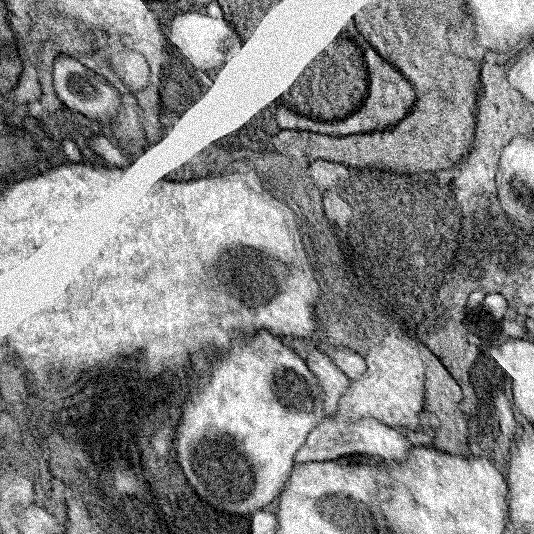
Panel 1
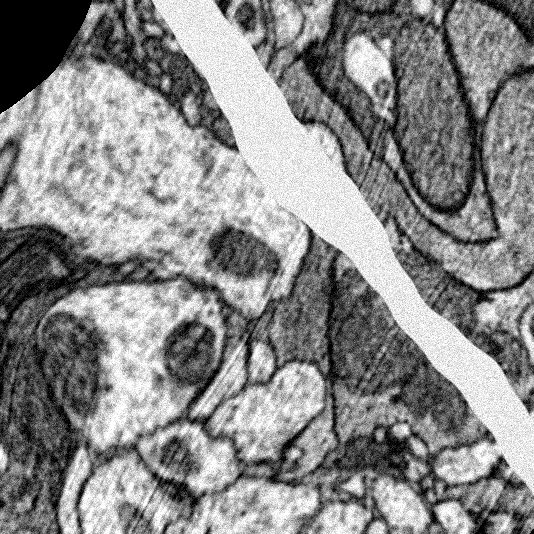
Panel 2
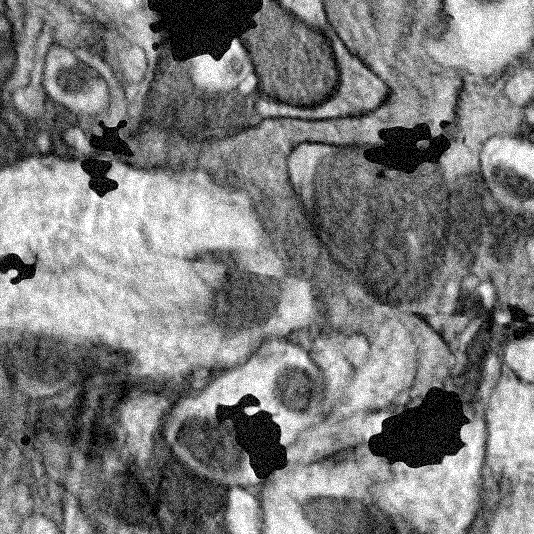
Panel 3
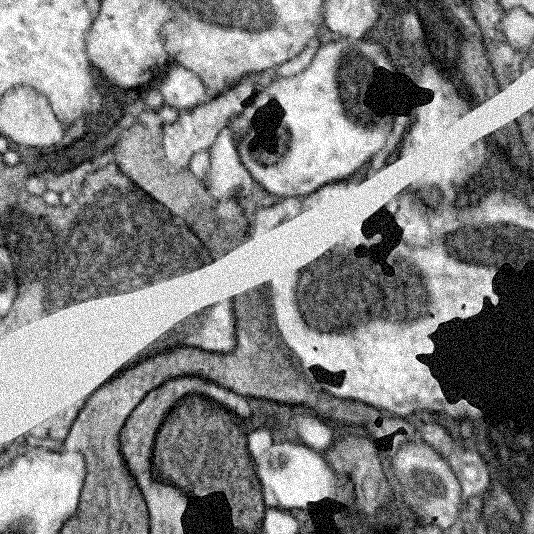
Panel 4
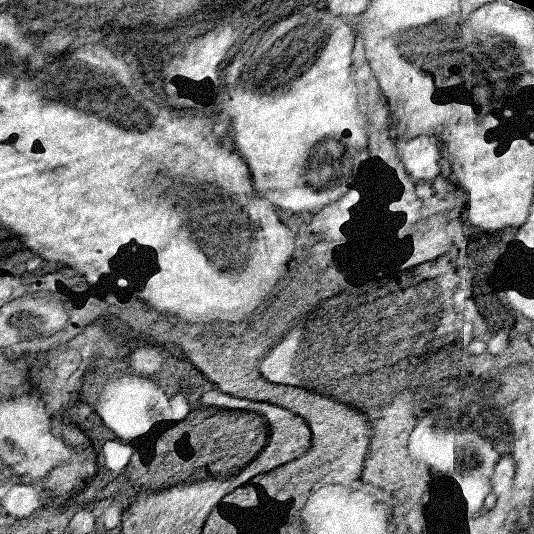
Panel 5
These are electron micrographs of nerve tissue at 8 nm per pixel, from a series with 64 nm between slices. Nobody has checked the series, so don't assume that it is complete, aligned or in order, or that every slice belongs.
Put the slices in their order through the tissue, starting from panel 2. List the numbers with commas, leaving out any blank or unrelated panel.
2, 1, 3, 5, 4

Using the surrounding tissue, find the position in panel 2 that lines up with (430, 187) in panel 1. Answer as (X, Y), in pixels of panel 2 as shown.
(463, 288)

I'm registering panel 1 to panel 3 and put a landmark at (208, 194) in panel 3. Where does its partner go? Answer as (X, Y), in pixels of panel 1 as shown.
(245, 200)

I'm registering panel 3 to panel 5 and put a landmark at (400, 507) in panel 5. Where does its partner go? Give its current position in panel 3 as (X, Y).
(508, 91)

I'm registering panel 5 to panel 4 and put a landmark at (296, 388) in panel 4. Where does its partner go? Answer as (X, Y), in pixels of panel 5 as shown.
(194, 338)

